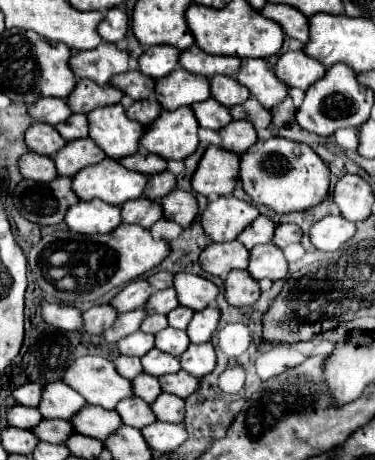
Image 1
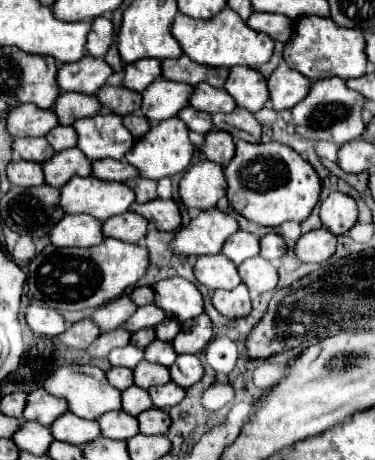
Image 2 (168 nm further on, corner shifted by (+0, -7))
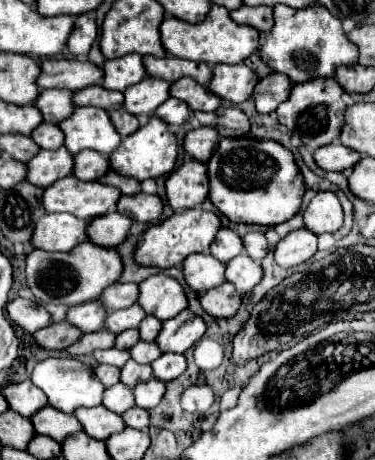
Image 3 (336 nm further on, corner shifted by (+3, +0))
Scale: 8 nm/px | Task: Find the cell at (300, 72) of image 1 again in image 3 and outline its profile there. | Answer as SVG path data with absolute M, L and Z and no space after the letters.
M277 72L259 80L255 86L255 92L253 92L257 112L259 114L275 112L277 106L289 98L291 86L293 86L291 80L287 80L287 76L281 76Z

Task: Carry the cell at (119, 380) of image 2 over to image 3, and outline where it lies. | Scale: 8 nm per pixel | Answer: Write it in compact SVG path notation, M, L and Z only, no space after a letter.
M101 364L101 366L95 368L95 376L97 376L97 380L99 380L105 388L109 388L109 386L113 386L113 384L119 382L119 372L121 372L119 368L107 366L107 364Z

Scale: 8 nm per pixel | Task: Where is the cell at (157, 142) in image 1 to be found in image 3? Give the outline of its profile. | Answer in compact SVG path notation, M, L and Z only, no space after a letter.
M151 116L149 124L127 136L119 148L109 156L109 166L121 176L131 176L135 180L147 180L147 178L159 178L163 174L169 174L177 160L177 138L173 132L169 132L167 124L159 120L157 116Z

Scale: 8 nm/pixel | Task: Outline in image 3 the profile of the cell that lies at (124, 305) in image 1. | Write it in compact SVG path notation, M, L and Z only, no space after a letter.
M87 302L79 306L71 306L67 312L67 322L75 328L79 328L83 334L97 332L103 328L103 320L107 318L107 312L99 308L99 302Z

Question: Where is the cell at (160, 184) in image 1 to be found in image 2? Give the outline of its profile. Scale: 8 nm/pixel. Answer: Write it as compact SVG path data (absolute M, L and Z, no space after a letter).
M134 177L134 179L126 181L126 183L128 183L128 185L134 189L134 193L136 193L136 201L138 201L138 203L148 203L148 201L158 199L158 193L156 193L158 183L156 183L154 179Z

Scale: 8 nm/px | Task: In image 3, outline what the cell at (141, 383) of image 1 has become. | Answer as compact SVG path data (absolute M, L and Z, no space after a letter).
M115 384L107 388L103 394L103 406L115 414L123 414L127 408L135 406L133 390L129 390L125 384Z

